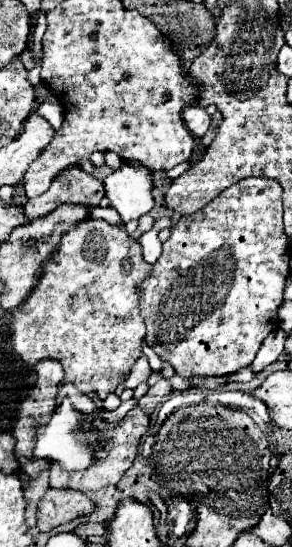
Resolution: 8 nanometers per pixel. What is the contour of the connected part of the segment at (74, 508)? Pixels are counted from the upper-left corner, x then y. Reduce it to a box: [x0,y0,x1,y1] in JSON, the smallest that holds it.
[38,489,96,531]

